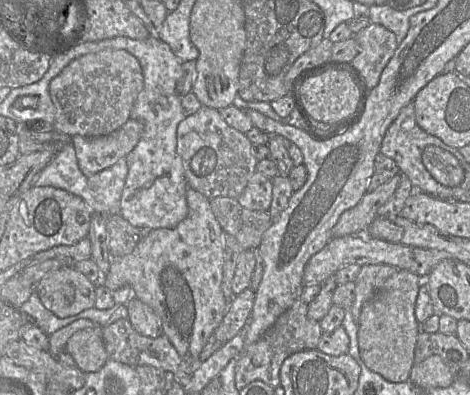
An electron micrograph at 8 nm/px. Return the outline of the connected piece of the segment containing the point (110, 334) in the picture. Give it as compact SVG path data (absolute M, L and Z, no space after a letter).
M128 318L119 319L102 328L103 342L108 358L136 368L140 365L154 366L165 373L186 373L193 376L194 367L198 362L186 361L164 335L150 338L138 333Z

